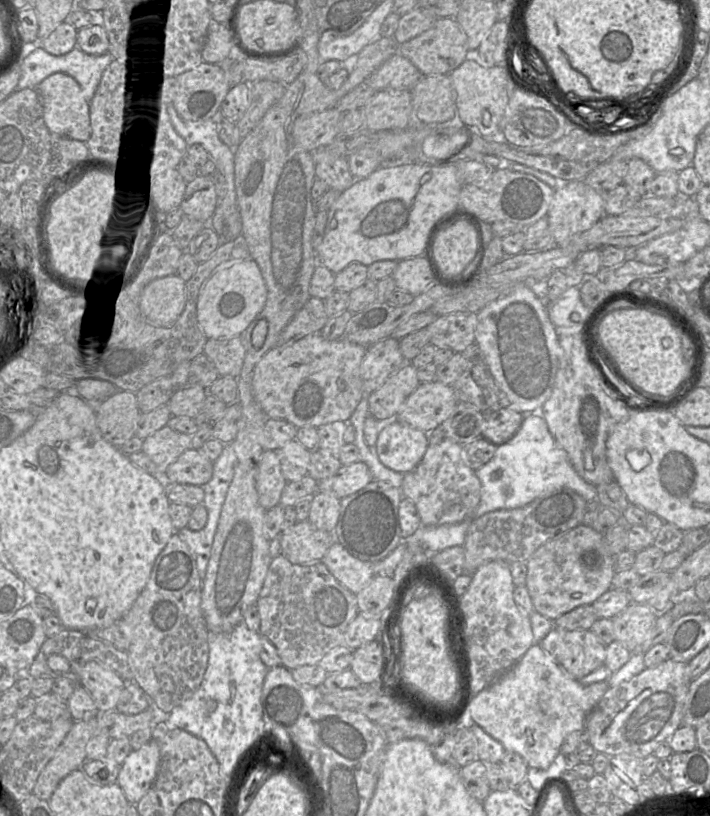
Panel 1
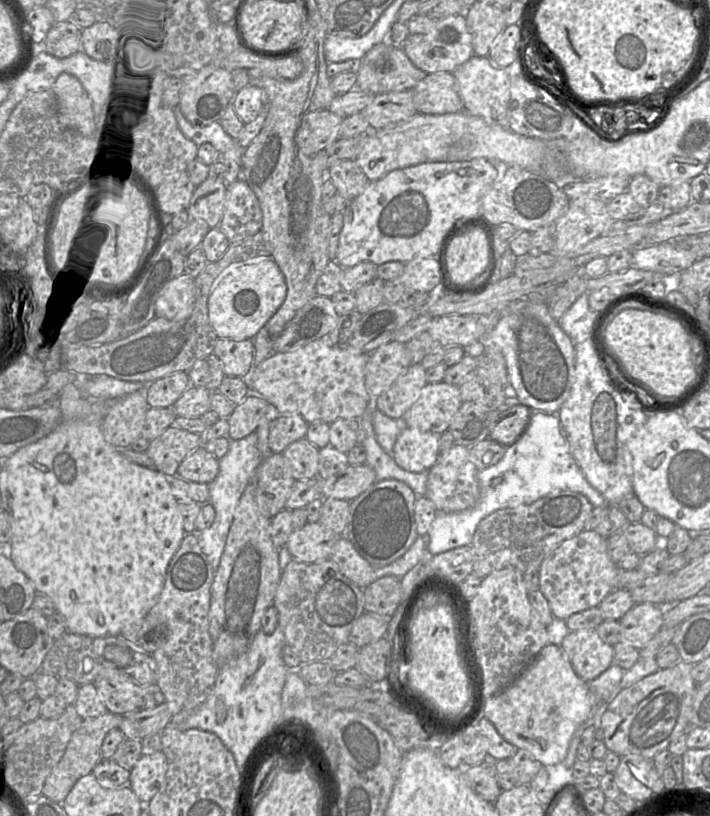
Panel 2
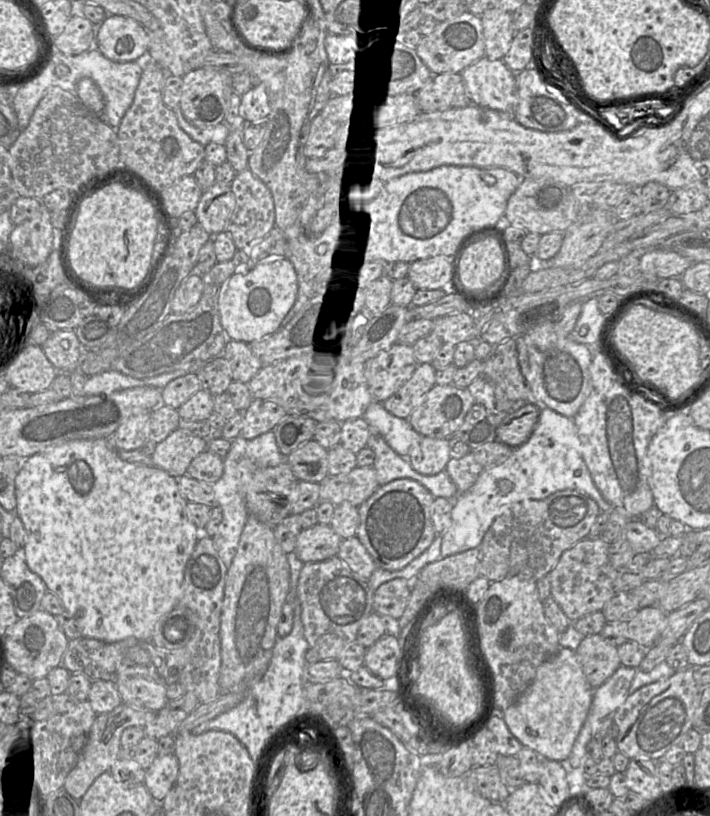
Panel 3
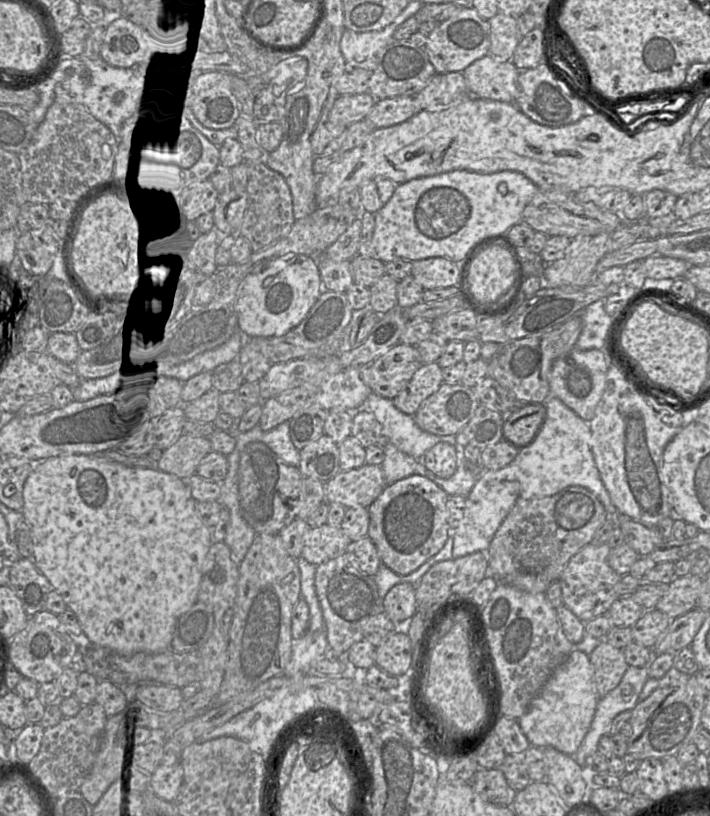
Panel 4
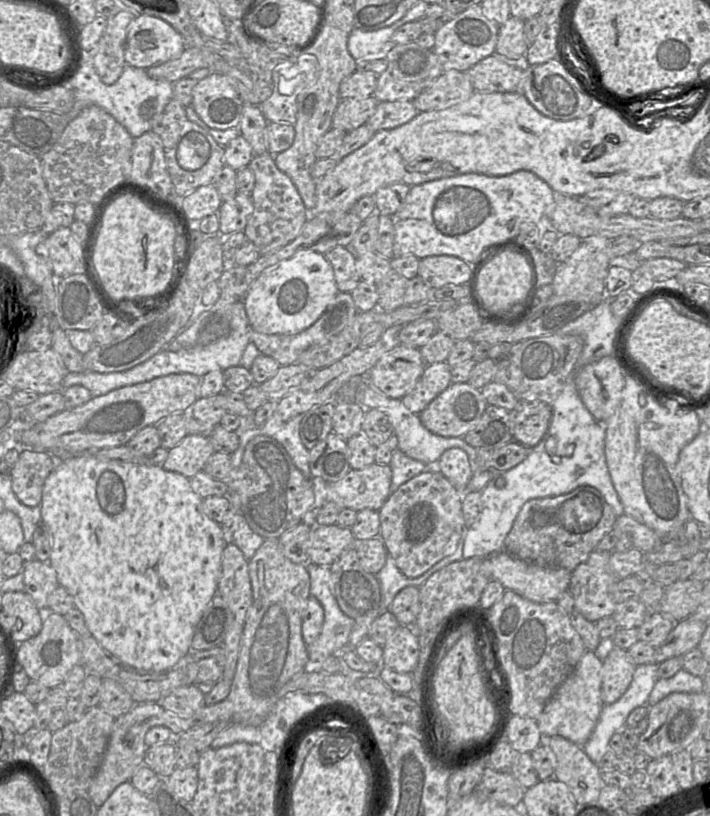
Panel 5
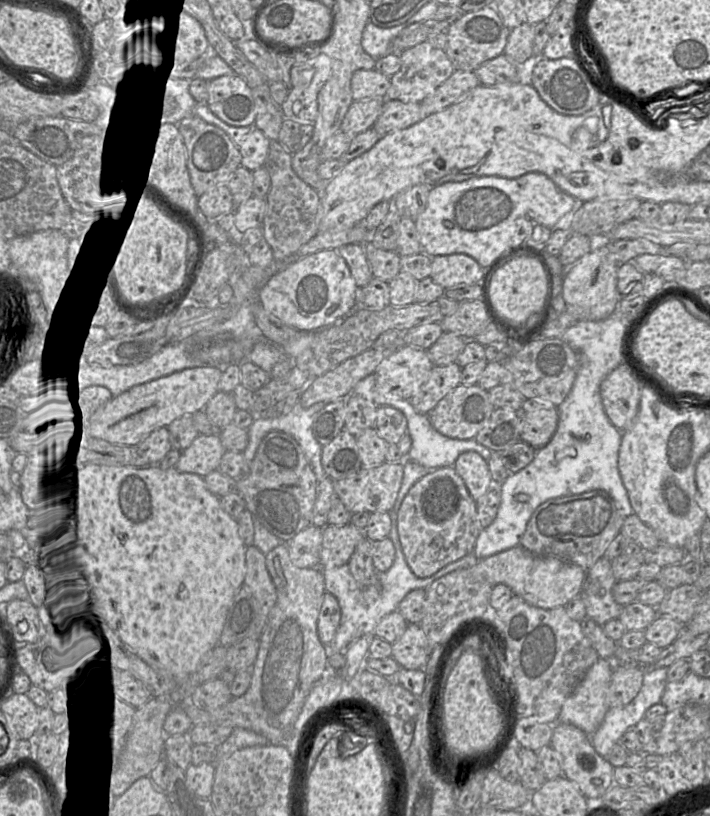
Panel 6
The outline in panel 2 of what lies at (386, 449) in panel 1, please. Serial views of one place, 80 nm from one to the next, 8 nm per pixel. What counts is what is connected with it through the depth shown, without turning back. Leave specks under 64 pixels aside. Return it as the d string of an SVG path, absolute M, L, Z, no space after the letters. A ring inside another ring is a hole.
M405 426L391 451L396 464L409 472L428 472L441 452L439 435Z

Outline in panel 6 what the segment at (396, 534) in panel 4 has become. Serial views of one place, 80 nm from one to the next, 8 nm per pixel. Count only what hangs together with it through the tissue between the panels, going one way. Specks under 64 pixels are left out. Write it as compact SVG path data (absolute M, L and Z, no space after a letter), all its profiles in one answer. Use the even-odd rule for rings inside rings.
M453 466L430 470L417 481L403 499L397 512L397 531L406 562L415 576L426 578L446 565L471 554L482 531L477 519L477 501L470 495L463 479Z

